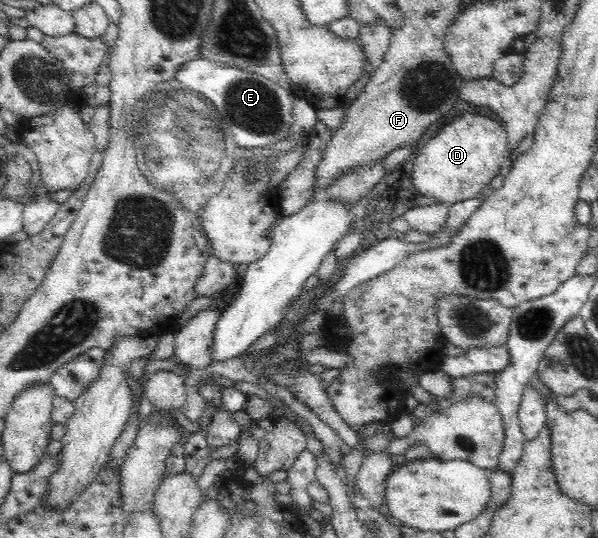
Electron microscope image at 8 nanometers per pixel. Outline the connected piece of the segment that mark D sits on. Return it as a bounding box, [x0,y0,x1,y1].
[412,111,507,205]

